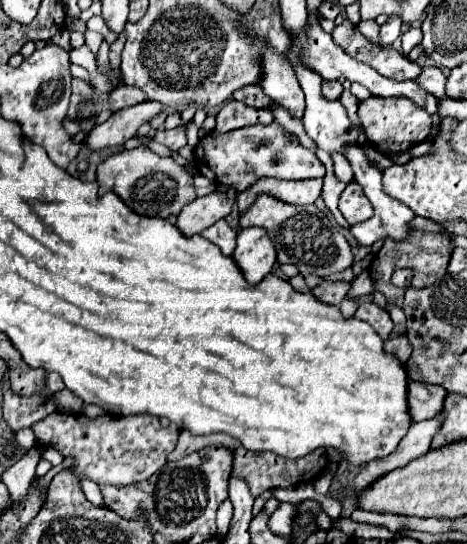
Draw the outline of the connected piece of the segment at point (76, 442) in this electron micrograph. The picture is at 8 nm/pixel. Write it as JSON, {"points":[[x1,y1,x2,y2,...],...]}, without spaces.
{"points":[[52,413,32,425,37,443,58,449,64,457,74,457,76,463,72,471,80,479,82,473,96,483,108,485,130,485,152,477,166,463,168,453,178,441,178,427,170,423,162,427,158,417,148,413,114,417,104,415,98,419,88,419,86,415,66,415]]}

